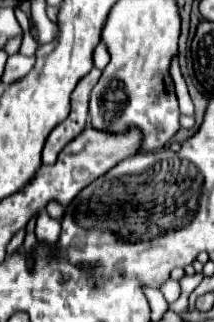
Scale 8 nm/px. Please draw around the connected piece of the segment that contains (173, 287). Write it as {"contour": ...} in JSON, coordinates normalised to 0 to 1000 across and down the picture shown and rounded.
{"contour":[[[790,866],[780,879],[762,879],[762,885],[752,885],[752,910],[771,916],[780,941],[808,941],[808,935],[827,935],[827,929],[836,929],[836,916],[846,916],[846,885],[836,885],[827,873]]]}

